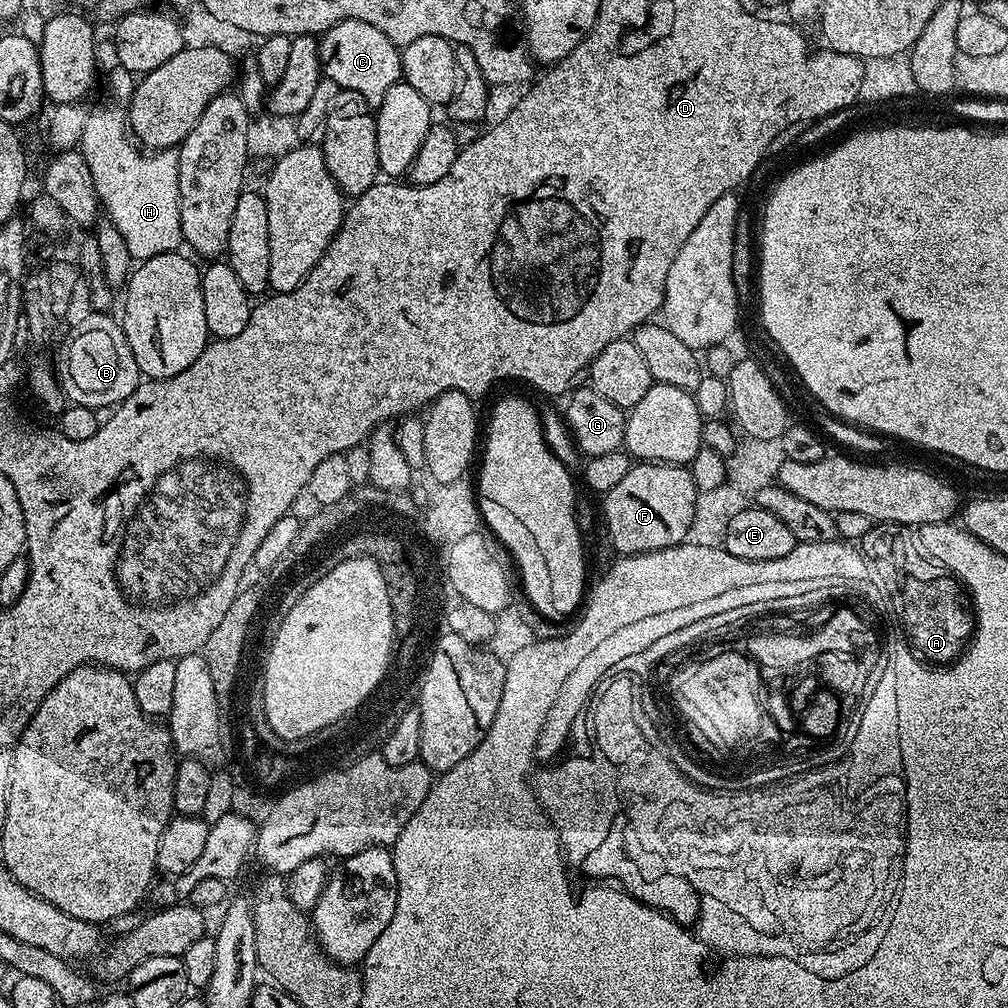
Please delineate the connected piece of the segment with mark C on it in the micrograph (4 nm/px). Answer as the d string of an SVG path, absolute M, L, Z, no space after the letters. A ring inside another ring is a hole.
M343 20L338 22L329 32L319 37L320 66L325 77L328 76L337 85L337 89L356 92L369 105L379 105L380 97L390 90L390 86L401 83L400 70L401 49L378 30L378 26L370 26L370 22Z

